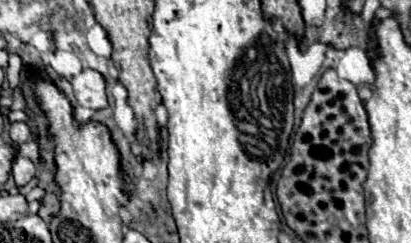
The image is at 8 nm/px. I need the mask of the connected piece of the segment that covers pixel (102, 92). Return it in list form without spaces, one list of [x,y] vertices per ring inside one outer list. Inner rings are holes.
[[[82,70],[78,76],[70,80],[74,98],[80,106],[92,108],[92,110],[102,110],[108,106],[106,100],[106,80],[100,72],[96,70]]]

